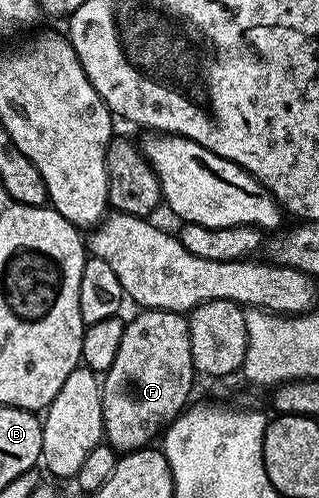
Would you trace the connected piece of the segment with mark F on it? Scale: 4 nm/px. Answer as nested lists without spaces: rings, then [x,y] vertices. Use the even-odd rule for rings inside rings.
[[[147,310],[138,312],[134,319],[125,323],[116,360],[104,373],[102,384],[102,432],[105,441],[115,451],[129,452],[151,445],[166,427],[187,409],[186,401],[194,390],[196,371],[193,366],[188,321],[177,310]]]

